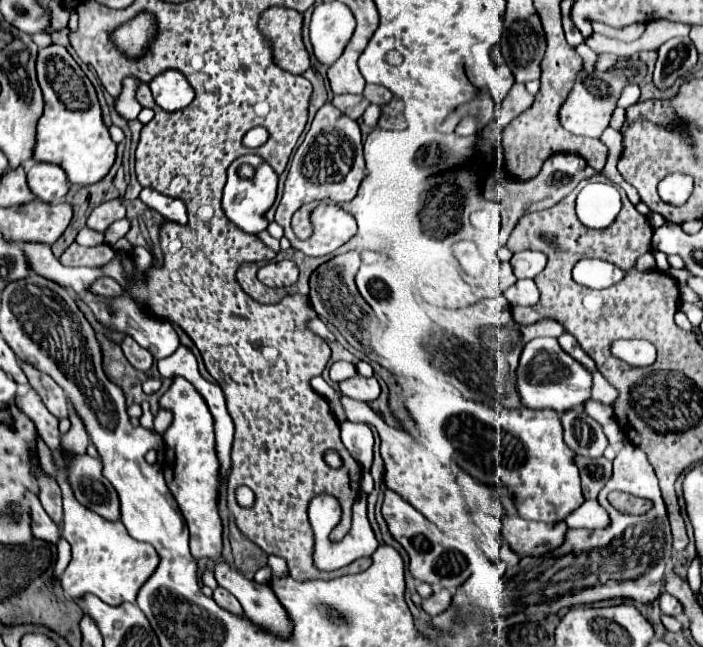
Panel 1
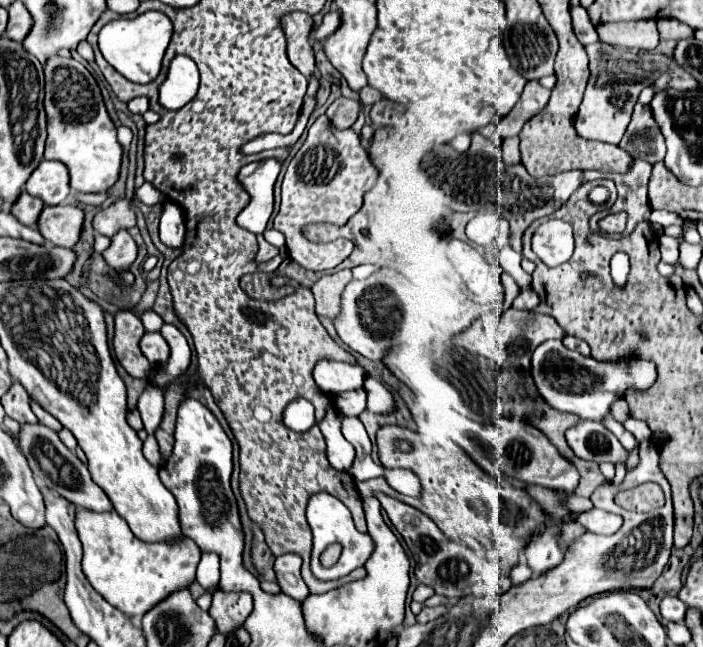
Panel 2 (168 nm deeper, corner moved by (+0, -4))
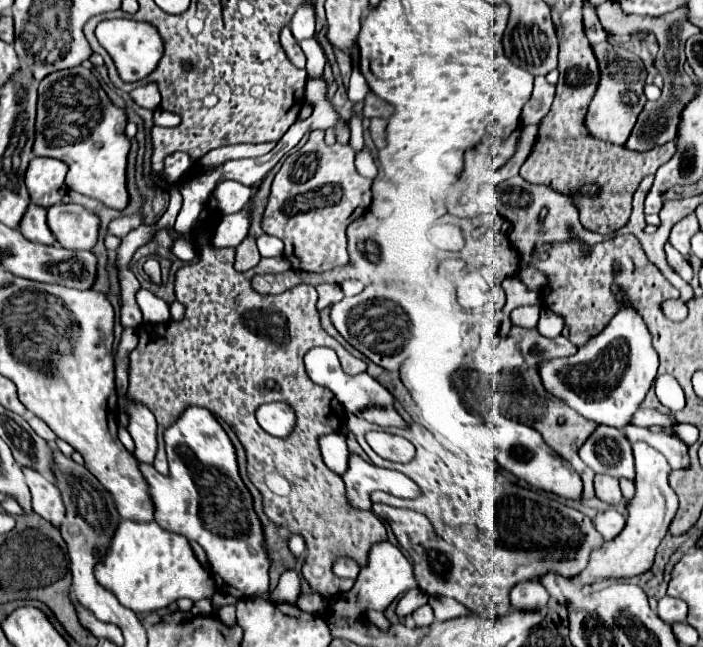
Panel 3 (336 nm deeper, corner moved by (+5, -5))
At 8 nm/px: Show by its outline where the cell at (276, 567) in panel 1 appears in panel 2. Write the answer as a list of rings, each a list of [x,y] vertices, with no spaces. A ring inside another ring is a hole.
[[[294,552],[290,554],[282,554],[276,558],[274,570],[278,576],[278,584],[282,588],[284,594],[292,596],[294,600],[306,600],[308,598],[308,586],[304,584],[302,576],[300,576],[300,568],[302,568],[302,558]]]

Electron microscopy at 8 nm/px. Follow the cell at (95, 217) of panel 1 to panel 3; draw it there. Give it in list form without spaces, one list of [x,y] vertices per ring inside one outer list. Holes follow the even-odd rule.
[[[131,215],[131,217],[119,217],[119,219],[113,219],[107,227],[107,231],[115,237],[125,237],[129,231],[133,231],[135,227],[139,227],[143,221],[143,217],[139,215]]]

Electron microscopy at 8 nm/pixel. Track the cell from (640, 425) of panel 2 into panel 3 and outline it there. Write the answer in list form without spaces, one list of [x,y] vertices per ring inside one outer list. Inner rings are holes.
[[[639,409],[635,415],[633,415],[633,421],[631,425],[637,425],[637,427],[653,427],[653,425],[661,425],[661,427],[668,427],[673,425],[673,415],[663,415],[659,413],[657,409]]]

